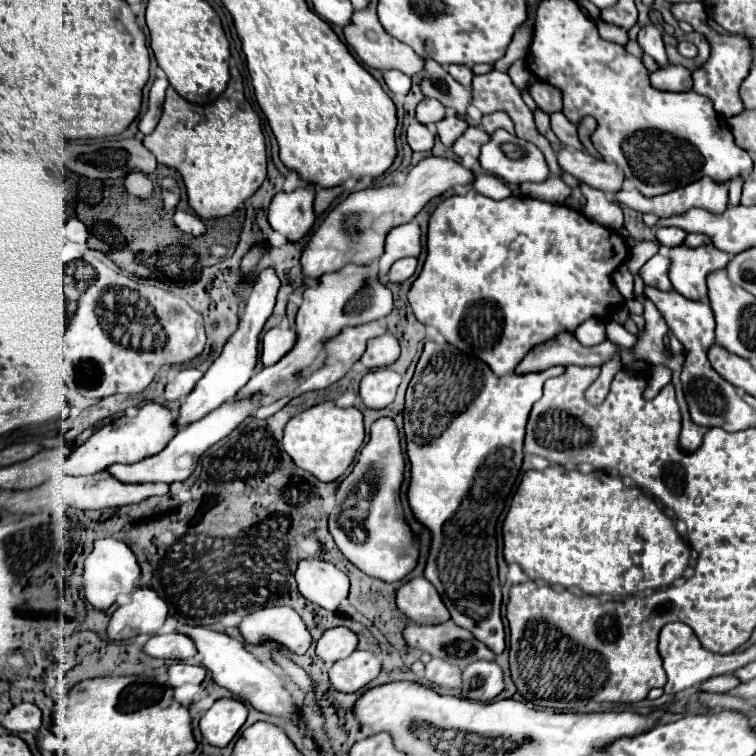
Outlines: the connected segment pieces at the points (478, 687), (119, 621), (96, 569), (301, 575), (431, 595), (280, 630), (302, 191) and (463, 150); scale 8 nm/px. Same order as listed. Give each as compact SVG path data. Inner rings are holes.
M478 660L462 672L462 696L478 702L490 702L504 690L502 668L496 662Z
M136 588L132 602L116 608L110 618L108 638L128 640L138 634L156 634L166 620L166 602L152 588Z
M116 538L96 540L92 554L84 562L84 582L86 582L84 596L94 608L106 610L116 602L118 594L132 592L132 588L136 588L138 578L140 578L140 566L136 562L136 556L122 540Z
M302 560L296 570L296 582L304 598L326 610L336 610L350 590L348 576L322 560Z
M412 578L396 592L398 608L416 624L440 624L450 618L436 588L426 578Z
M266 606L260 612L246 616L240 624L244 640L258 644L262 640L276 640L296 654L306 654L312 642L300 614L290 606Z
M300 186L294 192L280 192L274 196L268 212L268 222L274 232L282 234L288 242L298 242L314 226L314 188Z
M470 126L454 144L452 144L452 152L458 156L458 158L462 158L464 154L470 154L470 156L474 156L474 158L478 158L480 156L480 146L484 144L484 142L488 142L488 134L486 132L482 132L482 130L478 130L478 128L474 128L474 126Z

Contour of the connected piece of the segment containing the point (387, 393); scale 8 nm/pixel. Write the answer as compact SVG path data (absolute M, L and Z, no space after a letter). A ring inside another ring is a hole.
M390 368L374 370L374 374L366 374L362 378L360 398L368 408L386 408L388 404L392 404L400 382L402 376Z

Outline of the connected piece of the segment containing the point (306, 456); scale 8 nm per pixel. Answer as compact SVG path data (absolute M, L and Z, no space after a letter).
M322 402L294 416L284 428L284 450L294 464L310 472L320 482L340 478L352 464L354 454L364 442L364 422L358 408L338 408L334 402Z

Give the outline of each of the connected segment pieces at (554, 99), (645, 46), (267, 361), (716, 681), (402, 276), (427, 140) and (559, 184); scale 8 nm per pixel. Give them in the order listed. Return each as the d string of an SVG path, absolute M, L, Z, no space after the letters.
M532 82L528 90L530 90L530 96L534 98L536 106L542 108L546 114L562 110L562 94L558 88L554 88L546 82Z
M648 24L648 26L644 26L644 28L638 32L638 42L640 42L644 54L650 54L660 66L668 64L660 30L658 30L654 24Z
M274 326L262 338L262 362L264 366L276 364L296 344L296 330Z
M726 674L726 676L716 676L716 678L706 680L704 684L698 686L698 690L700 692L728 692L736 686L738 686L738 680L732 674Z
M402 258L402 260L396 260L388 272L388 278L390 282L404 282L408 280L414 272L416 272L416 264L418 260L416 258Z
M414 120L410 126L408 126L408 132L406 132L406 138L408 138L408 144L414 152L426 152L434 146L434 134L428 130L426 124Z
M548 176L544 182L526 182L520 188L522 194L552 204L562 204L572 194L572 188L566 186L564 180L558 176Z

